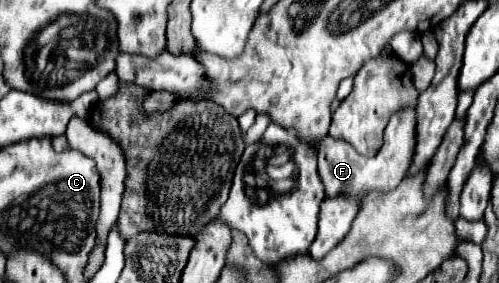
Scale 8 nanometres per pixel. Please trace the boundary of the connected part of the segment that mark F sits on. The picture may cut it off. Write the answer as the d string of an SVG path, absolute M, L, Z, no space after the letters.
M415 107L407 111L399 111L389 119L389 125L385 127L385 143L379 149L375 157L363 157L359 155L351 143L345 139L335 139L331 135L325 135L323 139L301 139L303 143L315 147L317 151L317 173L321 177L321 183L325 187L325 197L339 197L339 195L355 195L365 197L373 191L387 193L393 191L401 179L405 177L405 171L409 167L413 147L415 147Z

